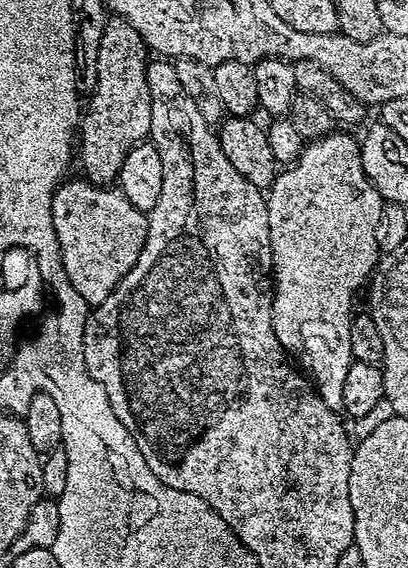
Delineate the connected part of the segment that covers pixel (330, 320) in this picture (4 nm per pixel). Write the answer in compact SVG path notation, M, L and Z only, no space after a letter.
M334 133L328 135L326 139L310 142L299 156L297 163L288 166L278 174L272 187L268 188L267 202L269 205L267 217L269 218L271 249L273 250L273 332L275 337L279 337L279 341L284 345L286 352L299 364L300 370L308 376L313 386L317 388L319 397L323 397L323 405L327 405L335 412L340 412L344 405L343 385L346 382L347 371L355 362L351 353L351 321L355 314L353 298L356 297L357 290L361 286L363 286L362 288L366 286L367 280L372 276L379 262L379 255L377 256L377 226L381 223L383 200L365 175L358 140L356 138L353 140L349 135Z

